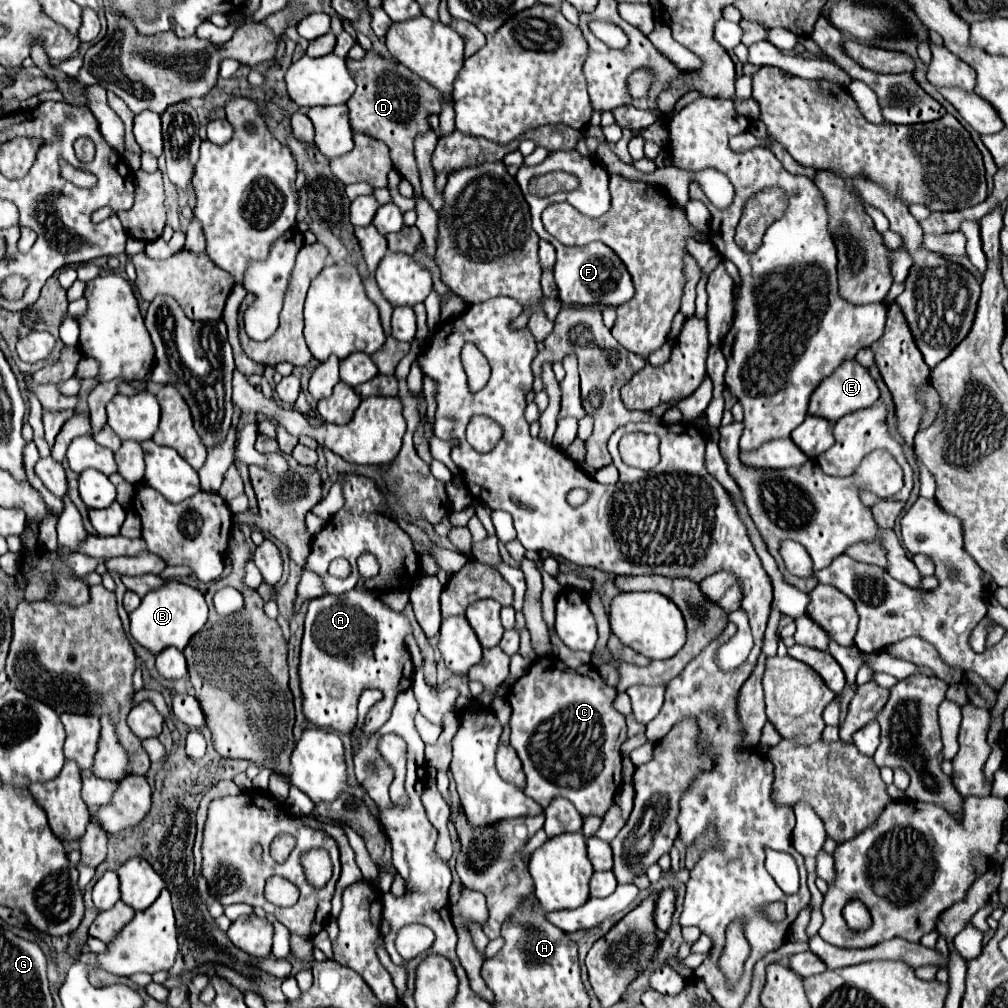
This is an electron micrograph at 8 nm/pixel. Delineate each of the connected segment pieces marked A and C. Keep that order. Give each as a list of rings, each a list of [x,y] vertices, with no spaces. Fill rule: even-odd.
[[[350,590],[340,596],[324,594],[308,606],[302,654],[300,654],[300,686],[304,694],[304,714],[322,728],[334,728],[350,736],[354,754],[358,740],[354,728],[358,722],[358,698],[366,688],[378,688],[388,696],[390,708],[402,690],[412,684],[412,658],[404,638],[412,634],[410,620],[388,608],[376,592]]]
[[[554,656],[536,660],[528,672],[516,680],[508,692],[508,704],[512,706],[510,744],[516,748],[524,764],[526,796],[542,808],[546,808],[554,798],[566,798],[582,816],[604,816],[608,812],[614,804],[618,786],[622,784],[620,746],[626,740],[626,722],[624,716],[612,708],[614,698],[616,690],[610,688],[594,668],[588,666],[586,672],[576,672]]]

